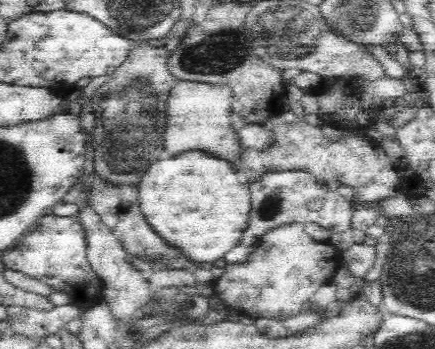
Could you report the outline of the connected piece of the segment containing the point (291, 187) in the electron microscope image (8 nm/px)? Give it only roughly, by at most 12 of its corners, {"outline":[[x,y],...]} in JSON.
{"outline":[[307,170],[264,172],[250,184],[252,212],[234,264],[273,227],[351,227],[352,199]]}

